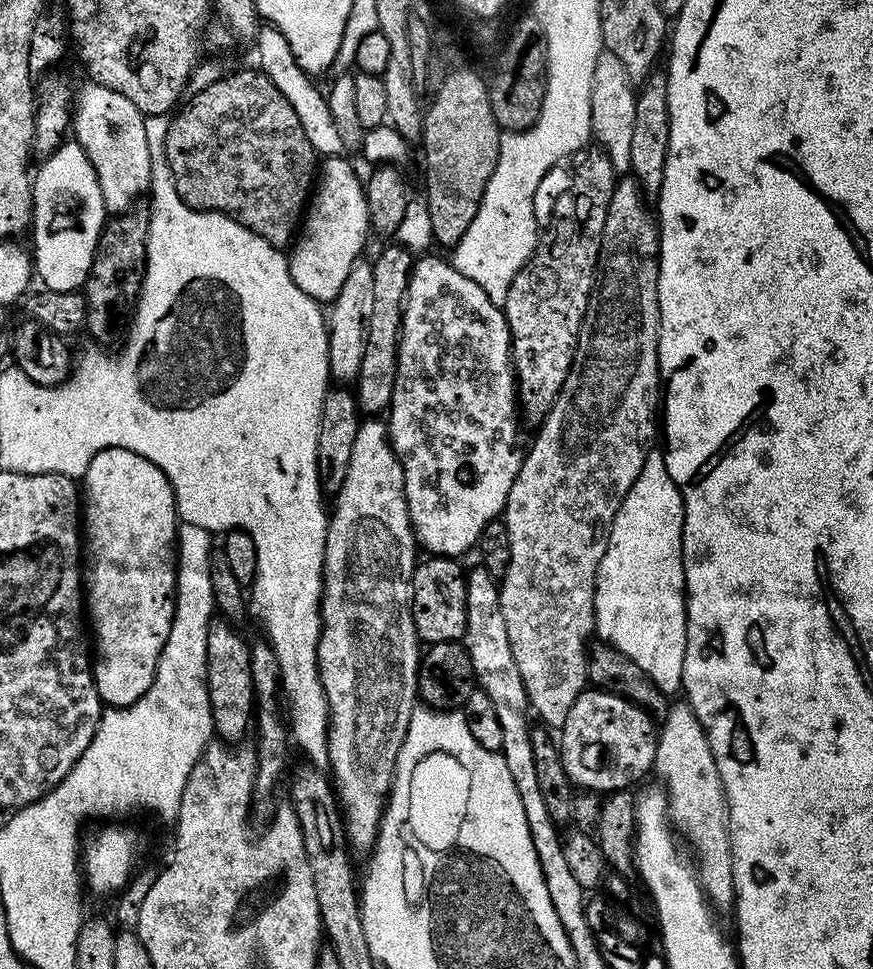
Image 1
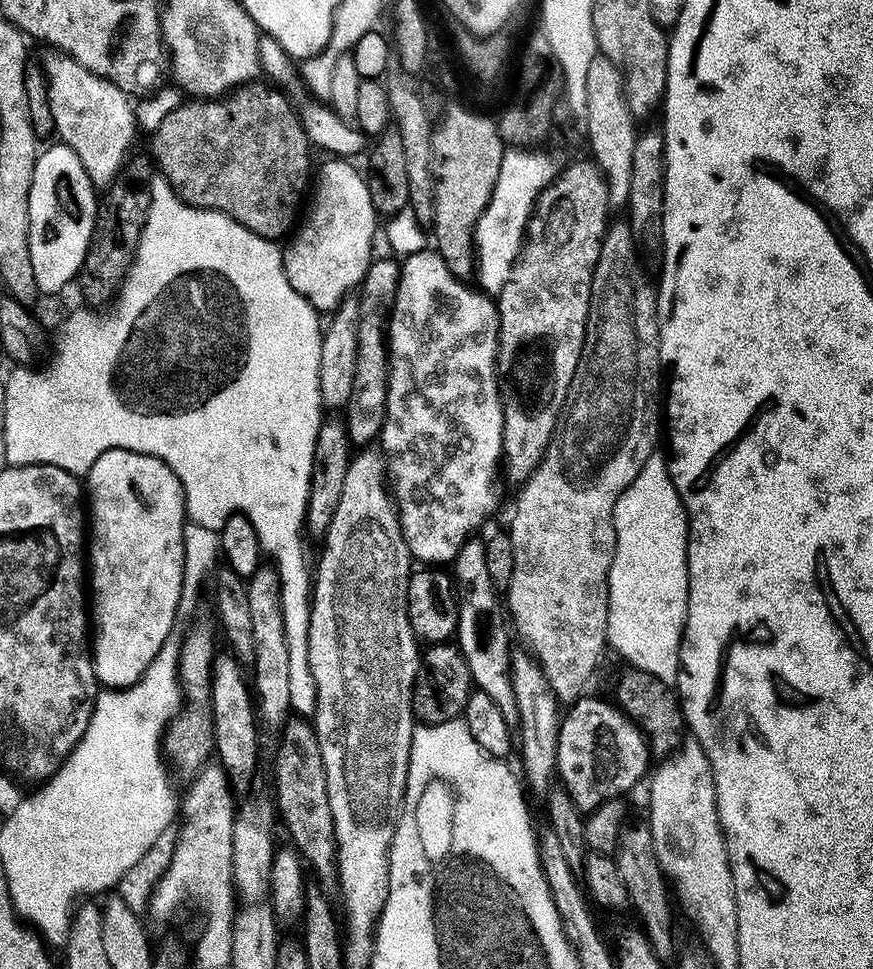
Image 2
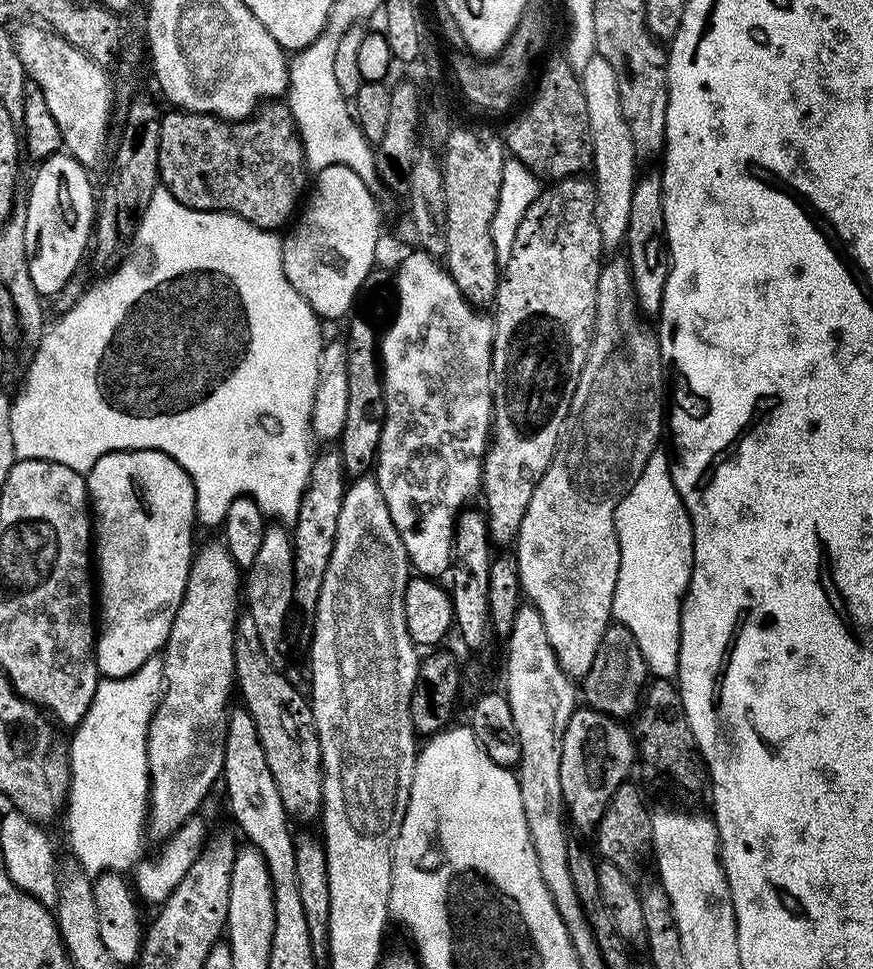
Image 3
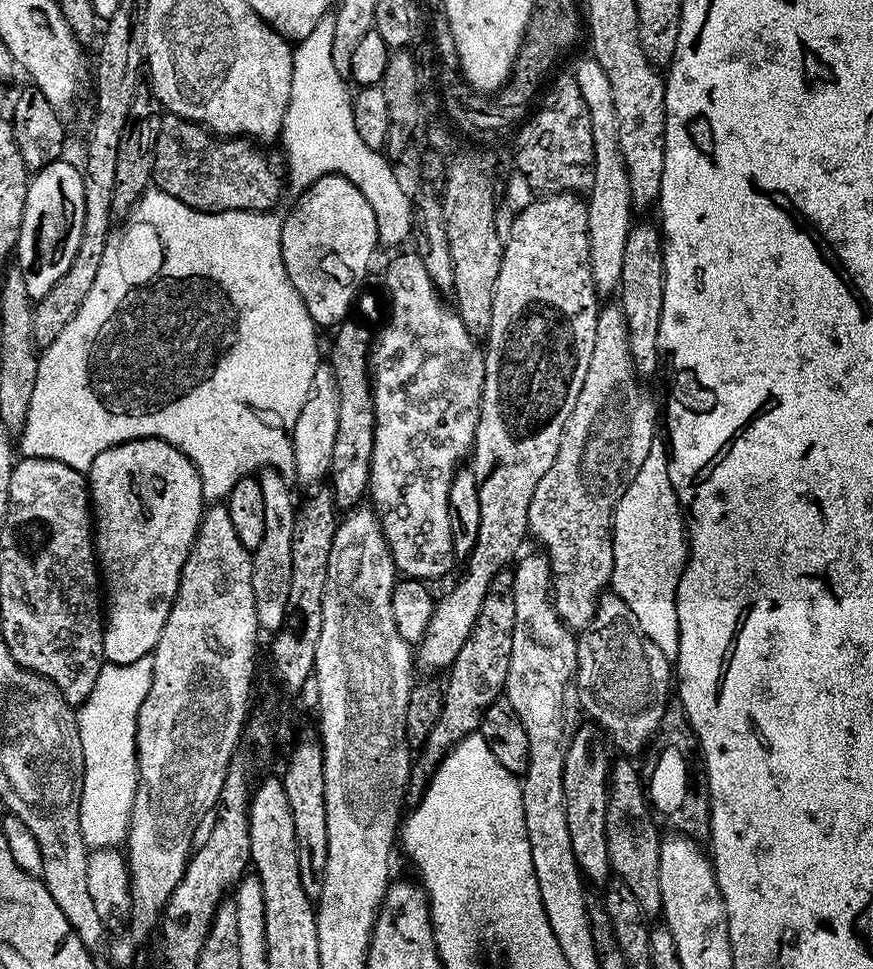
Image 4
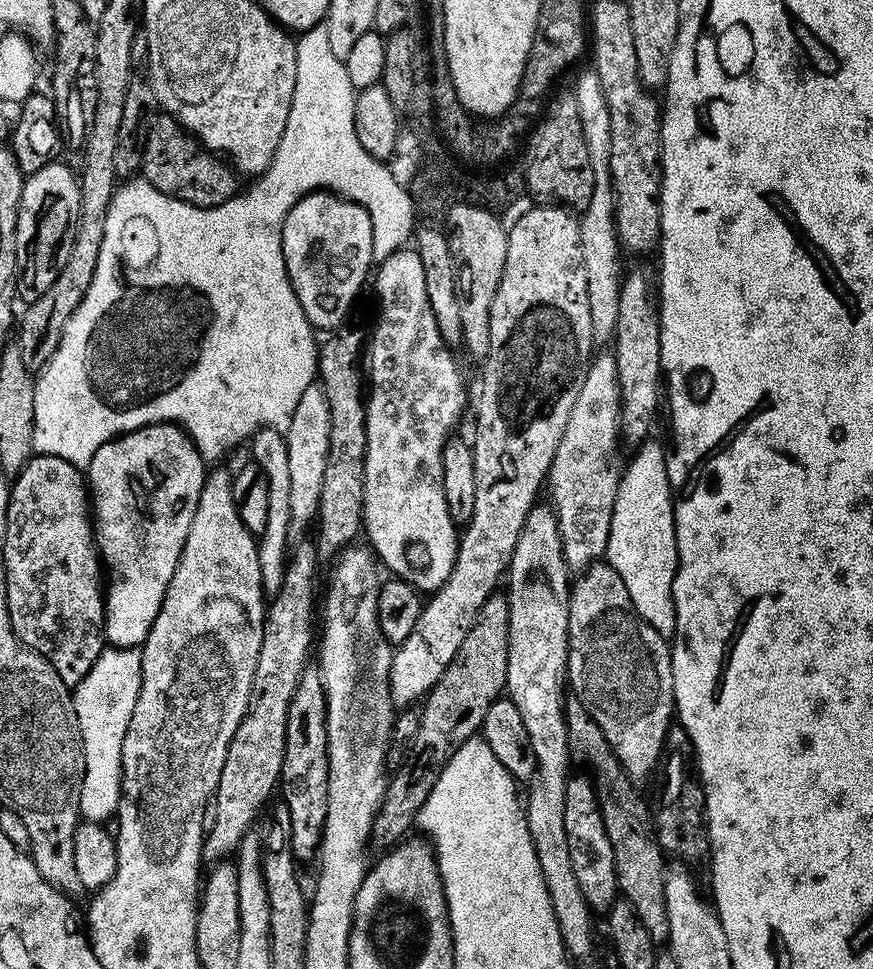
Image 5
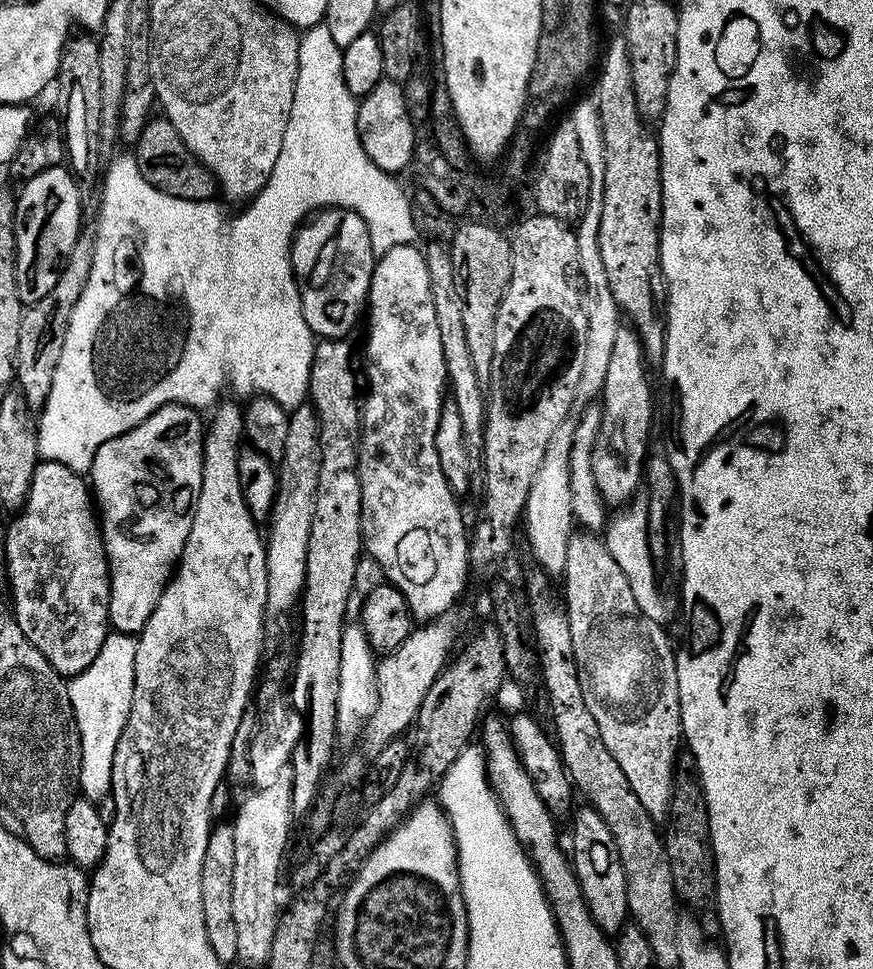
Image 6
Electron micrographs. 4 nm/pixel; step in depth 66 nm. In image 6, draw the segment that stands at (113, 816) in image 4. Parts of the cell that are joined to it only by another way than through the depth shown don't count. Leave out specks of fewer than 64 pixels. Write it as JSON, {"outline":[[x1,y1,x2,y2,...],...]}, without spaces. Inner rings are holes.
{"outline":[[109,631,108,637,102,642,102,650,98,650,98,658,94,658,94,662,90,662,90,666,86,666,86,670,82,670,77,676,73,676,67,681,70,702,82,742,79,791,93,802,99,801,99,796,107,797,112,791,114,750,118,746,122,726,126,726,126,718,130,714,130,702,134,698,135,653,136,640,129,633]]}

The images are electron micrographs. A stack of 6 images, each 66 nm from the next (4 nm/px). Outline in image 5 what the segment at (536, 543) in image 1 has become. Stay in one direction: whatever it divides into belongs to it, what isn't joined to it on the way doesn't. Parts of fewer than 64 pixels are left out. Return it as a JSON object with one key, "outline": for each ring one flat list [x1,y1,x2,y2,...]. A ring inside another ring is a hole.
{"outline":[[597,355,588,366,588,373,582,382,582,390,578,390,578,402,574,402,574,410,570,410,570,418,566,422,566,430,562,430,562,438,558,442,558,450,554,454,554,462,548,471,546,492,552,495,550,507,556,514,560,541,564,547,564,563,572,570,583,570,589,564,597,563,607,553,610,538,610,518,614,514,614,502,618,494,622,475,622,460,616,447,622,444,620,430,620,383,616,369,615,355]]}

